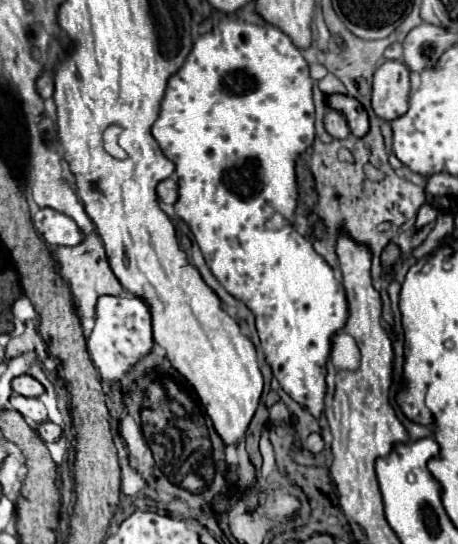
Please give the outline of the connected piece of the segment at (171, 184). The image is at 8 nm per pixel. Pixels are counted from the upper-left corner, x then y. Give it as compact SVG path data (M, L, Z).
M167 178L163 180L159 186L157 186L157 194L161 198L161 202L165 204L175 204L177 198L179 198L179 192L177 192L177 180L175 178Z

